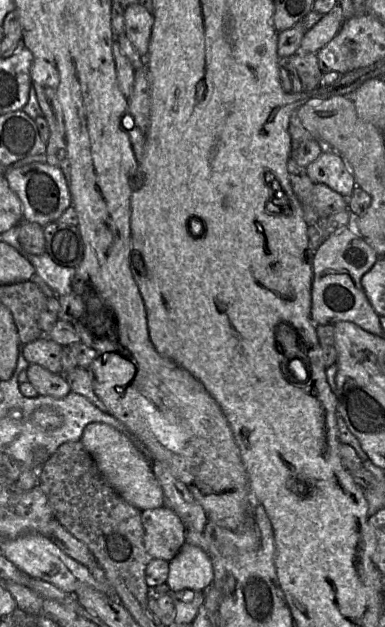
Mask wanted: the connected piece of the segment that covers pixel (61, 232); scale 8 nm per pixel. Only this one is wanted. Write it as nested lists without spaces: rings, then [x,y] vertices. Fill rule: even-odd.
[[[48,223],[44,226],[46,253],[57,264],[76,268],[84,254],[84,244],[77,226]]]

